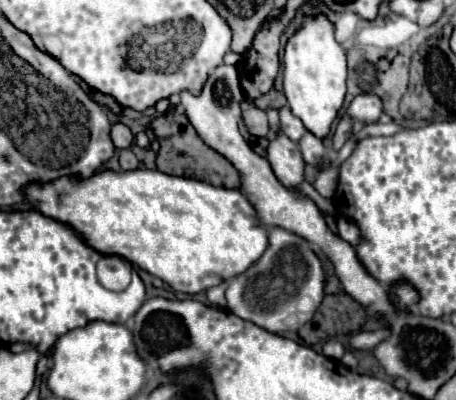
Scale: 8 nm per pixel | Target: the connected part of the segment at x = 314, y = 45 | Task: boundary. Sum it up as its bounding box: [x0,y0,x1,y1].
[284,16,346,138]

